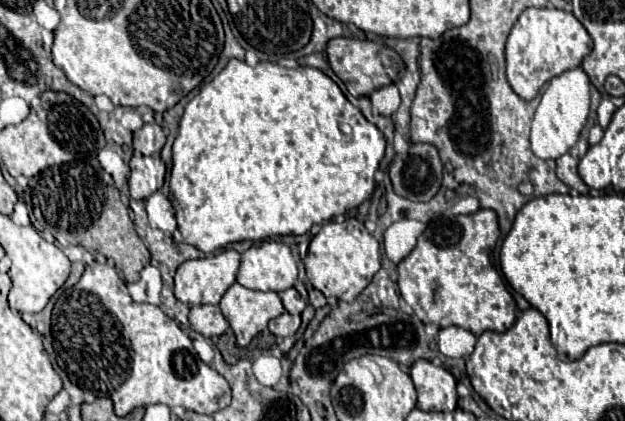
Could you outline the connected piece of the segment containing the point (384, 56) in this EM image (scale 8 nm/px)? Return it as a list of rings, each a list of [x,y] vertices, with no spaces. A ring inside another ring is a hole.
[[[334,38],[330,40],[326,52],[328,52],[330,68],[344,82],[344,86],[352,96],[370,96],[372,91],[396,82],[398,74],[406,68],[402,58],[392,48],[370,40]]]

